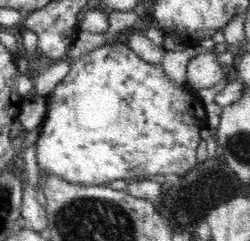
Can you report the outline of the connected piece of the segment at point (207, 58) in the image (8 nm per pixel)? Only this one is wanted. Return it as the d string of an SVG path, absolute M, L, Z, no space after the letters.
M204 51L190 58L187 64L187 84L197 90L206 90L222 82L223 66L214 51Z

